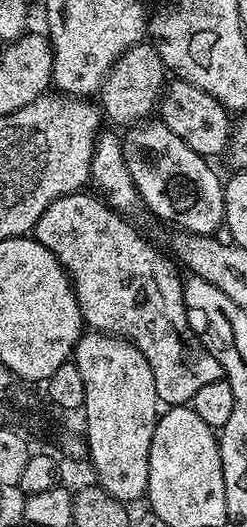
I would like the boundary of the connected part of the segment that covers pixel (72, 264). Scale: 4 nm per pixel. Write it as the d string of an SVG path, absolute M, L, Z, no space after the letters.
M68 193L54 199L54 203L50 203L38 219L35 239L50 250L67 271L85 326L97 333L111 333L113 337L123 337L132 342L142 355L146 355L146 363L150 363L150 371L154 371L157 398L168 407L188 405L205 383L214 383L224 377L224 368L214 355L210 355L203 340L188 322L190 310L184 305L184 281L176 274L177 266L167 256L164 258L128 219L111 209L99 196L89 193Z

